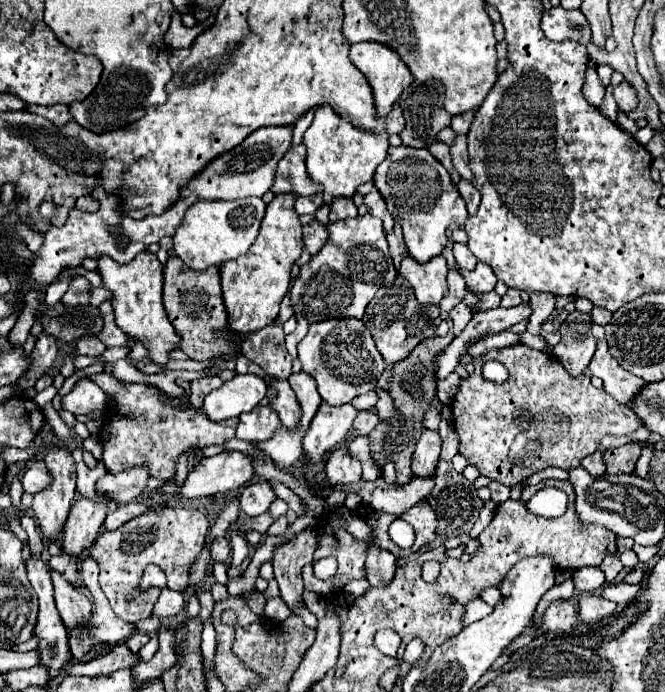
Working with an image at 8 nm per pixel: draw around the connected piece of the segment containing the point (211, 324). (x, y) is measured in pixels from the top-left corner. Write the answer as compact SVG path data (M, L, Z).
M177 256L169 258L165 264L165 286L163 286L163 304L171 324L175 326L177 334L181 336L181 350L191 360L207 360L213 354L229 354L233 356L241 348L241 336L235 332L231 334L231 346L225 340L217 338L219 330L225 330L227 324L227 310L221 298L221 278L219 268L211 266L207 270L191 270L185 266Z

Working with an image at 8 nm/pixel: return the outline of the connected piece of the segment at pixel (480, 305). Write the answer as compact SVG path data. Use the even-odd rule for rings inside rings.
M489 292L489 294L475 294L479 298L479 302L475 306L471 306L471 312L477 314L477 312L485 312L485 310L491 310L491 308L497 308L499 306L499 296L495 292Z

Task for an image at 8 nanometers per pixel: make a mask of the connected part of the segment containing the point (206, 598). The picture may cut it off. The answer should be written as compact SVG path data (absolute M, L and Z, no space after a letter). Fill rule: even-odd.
M199 590L197 592L197 598L199 598L199 602L201 602L201 612L199 612L199 618L201 618L201 622L205 624L209 618L211 618L211 612L213 612L213 596L211 596L211 592L205 592L205 590Z

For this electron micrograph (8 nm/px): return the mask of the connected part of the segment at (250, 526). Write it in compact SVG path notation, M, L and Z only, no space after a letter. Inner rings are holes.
M265 512L265 514L261 514L261 516L257 516L257 518L249 518L249 516L245 516L245 520L239 520L239 522L233 522L231 524L231 530L247 530L247 532L251 532L251 530L257 530L259 534L267 534L267 530L269 530L269 526L273 524L273 518L271 518L271 514L269 512Z

